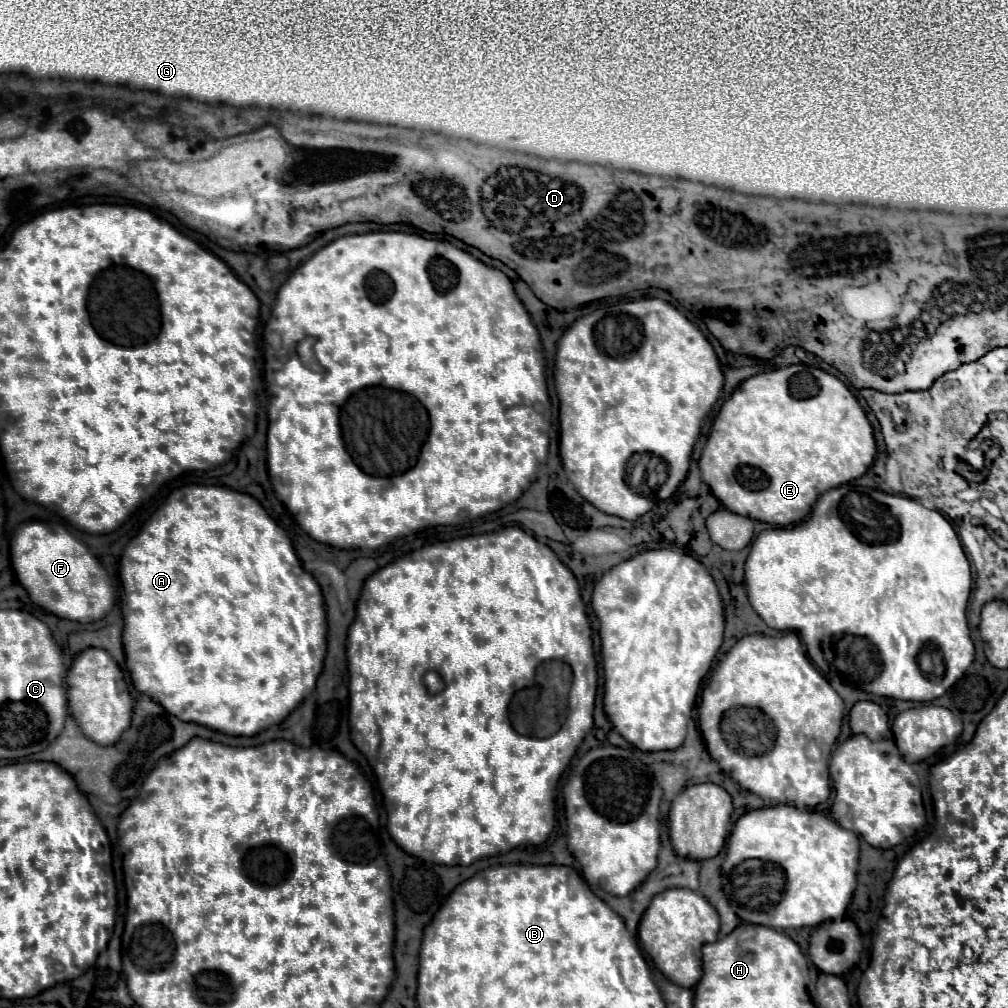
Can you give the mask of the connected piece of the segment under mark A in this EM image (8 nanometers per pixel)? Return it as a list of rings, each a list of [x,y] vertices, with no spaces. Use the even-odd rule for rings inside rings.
[[[188,484],[173,490],[136,538],[132,538],[130,544],[124,548],[119,570],[122,584],[121,609],[124,618],[122,642],[126,652],[126,668],[136,690],[160,702],[164,708],[168,708],[168,712],[172,712],[172,716],[232,736],[254,736],[260,730],[266,730],[272,724],[282,722],[303,702],[309,695],[307,693],[314,689],[323,670],[327,649],[326,612],[322,592],[314,576],[302,570],[288,534],[276,524],[276,520],[272,520],[266,514],[260,502],[250,494],[236,492],[226,486],[204,484]]]

